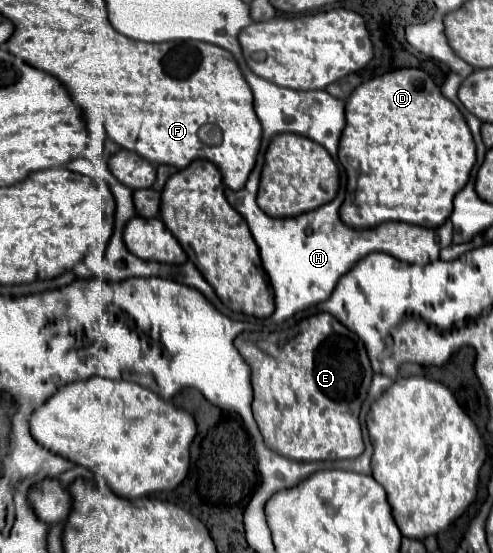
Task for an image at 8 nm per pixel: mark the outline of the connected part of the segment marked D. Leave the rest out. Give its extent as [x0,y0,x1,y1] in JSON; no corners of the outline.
[339,68,477,228]

